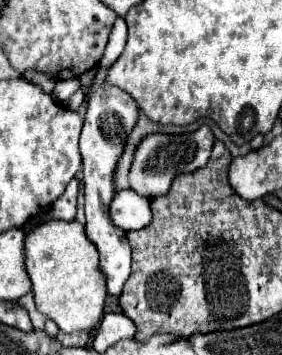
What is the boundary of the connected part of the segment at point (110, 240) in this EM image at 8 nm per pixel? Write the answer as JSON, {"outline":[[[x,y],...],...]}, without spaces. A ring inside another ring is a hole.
{"outline":[[[86,71],[84,75],[78,77],[80,81],[80,89],[86,95],[86,115],[84,115],[84,127],[80,133],[80,153],[82,153],[82,161],[84,161],[84,197],[86,197],[86,235],[88,239],[96,245],[98,255],[100,255],[100,271],[106,277],[106,291],[108,295],[120,295],[122,287],[126,283],[126,279],[130,277],[130,245],[126,239],[126,231],[116,227],[110,219],[110,201],[114,195],[114,169],[116,163],[122,155],[124,149],[124,139],[126,135],[132,131],[132,127],[138,121],[138,107],[136,101],[122,89],[106,83],[106,81],[98,81],[96,75],[90,77],[90,71]]]}

